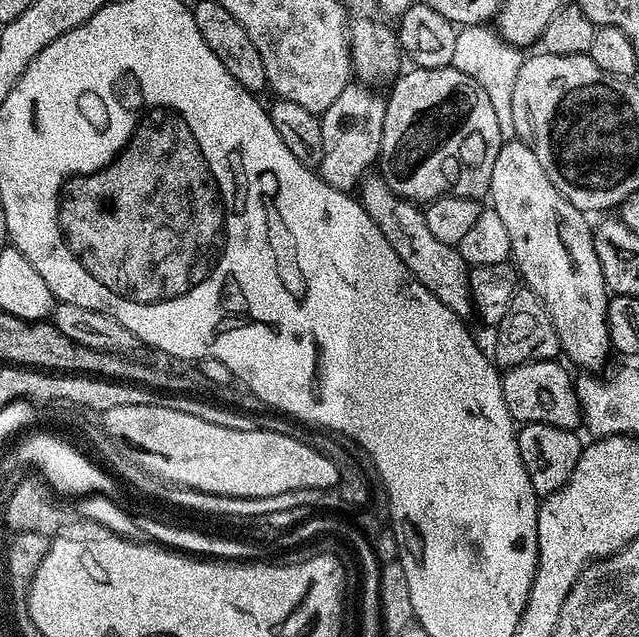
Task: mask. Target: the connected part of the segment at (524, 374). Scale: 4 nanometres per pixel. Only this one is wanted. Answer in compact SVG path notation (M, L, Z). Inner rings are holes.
M557 360L532 361L520 366L512 366L502 373L502 390L504 391L504 403L508 403L508 411L513 415L515 422L531 425L532 423L544 423L552 427L560 427L571 431L577 430L583 424L582 404L574 390L575 378L564 366L558 365Z

